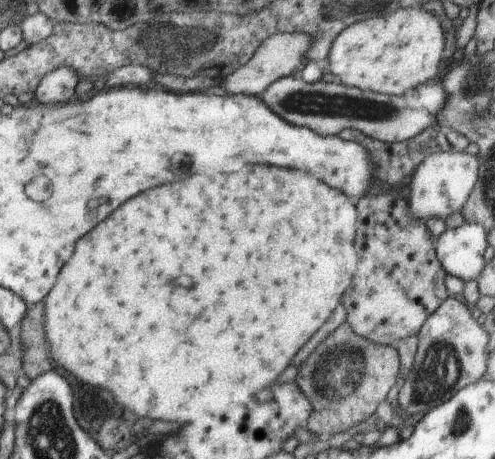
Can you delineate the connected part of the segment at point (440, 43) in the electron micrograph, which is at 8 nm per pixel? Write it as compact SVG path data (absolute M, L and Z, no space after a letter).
M421 6L404 7L387 12L385 16L376 16L355 22L341 31L327 55L329 72L334 74L343 85L358 87L363 91L374 91L385 95L403 95L407 90L415 89L440 75L442 52L444 52L444 34L440 21Z

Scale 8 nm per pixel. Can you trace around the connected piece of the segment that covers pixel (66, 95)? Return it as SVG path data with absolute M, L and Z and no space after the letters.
M60 67L46 73L35 90L35 102L42 104L62 104L74 96L78 78L72 67Z

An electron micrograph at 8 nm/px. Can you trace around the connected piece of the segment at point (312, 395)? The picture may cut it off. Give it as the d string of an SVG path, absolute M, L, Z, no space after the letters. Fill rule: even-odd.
M346 320L322 342L300 366L298 386L309 398L313 411L307 428L319 440L337 433L353 433L360 419L374 414L400 376L400 359L396 346L378 345L358 336ZM334 344L334 348L328 348Z

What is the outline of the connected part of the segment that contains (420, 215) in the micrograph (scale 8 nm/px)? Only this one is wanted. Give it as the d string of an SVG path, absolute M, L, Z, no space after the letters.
M456 150L429 154L415 166L410 174L410 195L407 201L409 210L416 219L445 219L446 216L460 212L479 177L479 160L476 155Z

